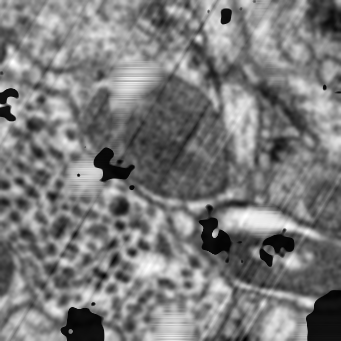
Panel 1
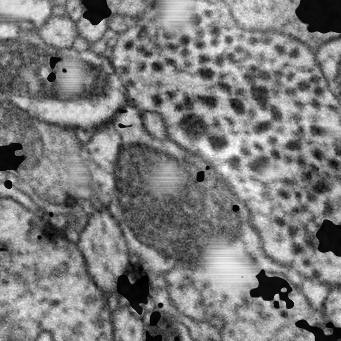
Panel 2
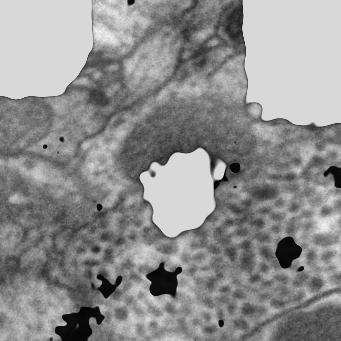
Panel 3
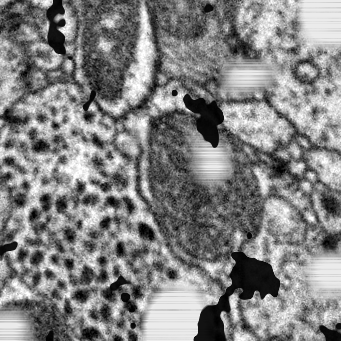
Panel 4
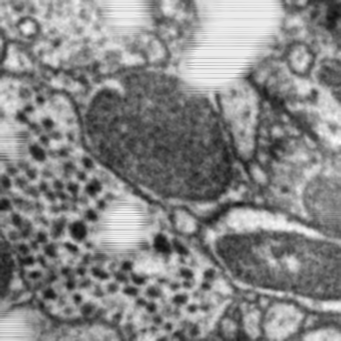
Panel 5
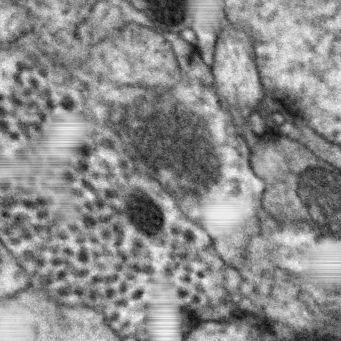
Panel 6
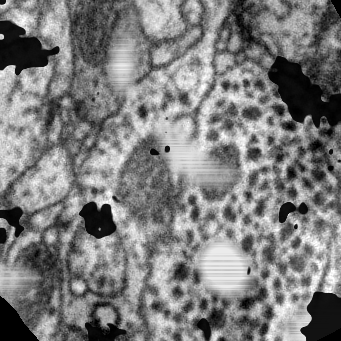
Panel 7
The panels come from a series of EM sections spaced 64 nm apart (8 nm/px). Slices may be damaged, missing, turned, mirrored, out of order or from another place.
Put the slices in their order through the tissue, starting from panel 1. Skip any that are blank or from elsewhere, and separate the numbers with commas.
1, 5, 4, 2, 3, 6, 7

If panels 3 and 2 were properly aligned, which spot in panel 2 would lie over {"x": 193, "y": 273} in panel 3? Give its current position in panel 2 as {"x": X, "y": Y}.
{"x": 239, "y": 91}

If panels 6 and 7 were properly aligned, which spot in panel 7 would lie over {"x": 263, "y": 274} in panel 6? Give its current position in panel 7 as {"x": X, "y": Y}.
{"x": 201, "y": 35}

